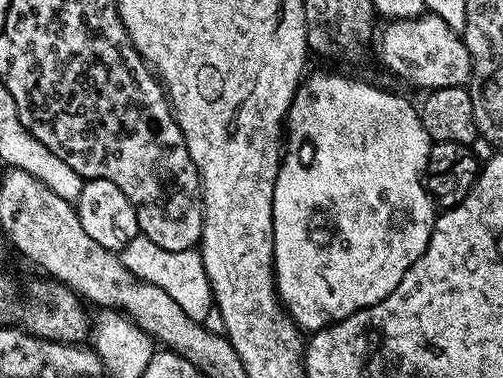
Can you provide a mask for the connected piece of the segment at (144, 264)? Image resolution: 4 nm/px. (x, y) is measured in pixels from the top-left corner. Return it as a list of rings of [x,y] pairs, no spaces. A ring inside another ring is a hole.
[[[139,235],[132,244],[119,253],[119,257],[126,270],[130,270],[130,274],[158,286],[161,290],[166,290],[166,294],[170,294],[170,298],[174,298],[174,302],[178,302],[178,306],[182,306],[182,310],[186,310],[190,318],[204,322],[207,321],[208,315],[213,315],[214,301],[208,271],[196,248],[162,250],[162,246],[150,242],[150,238]]]

